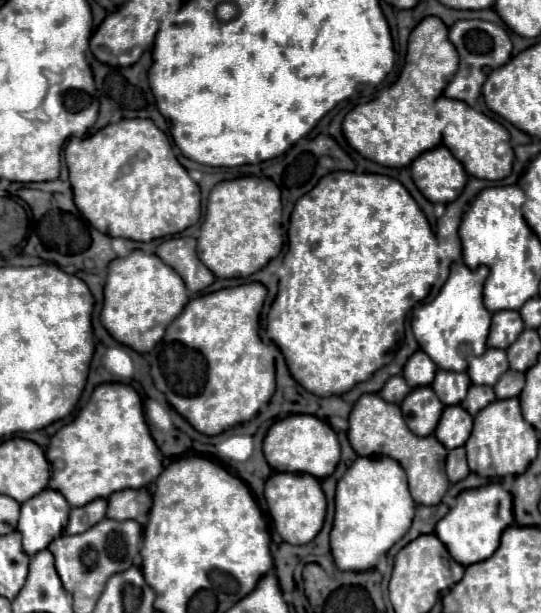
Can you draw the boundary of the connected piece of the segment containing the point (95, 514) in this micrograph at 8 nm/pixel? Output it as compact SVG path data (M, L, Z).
M102 498L92 500L90 504L86 504L82 508L70 508L70 518L68 518L68 524L64 526L62 534L86 532L86 528L92 528L104 516L106 516L106 500L102 500Z

